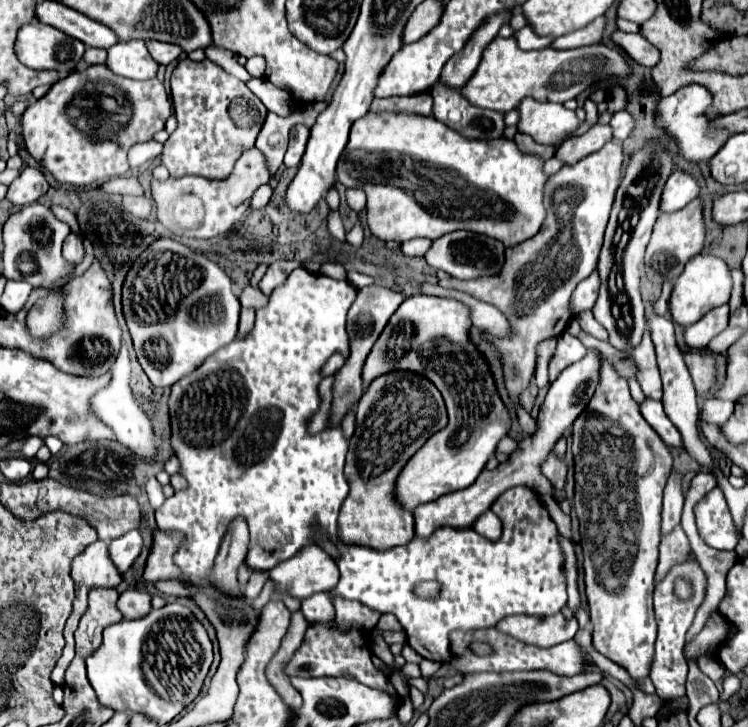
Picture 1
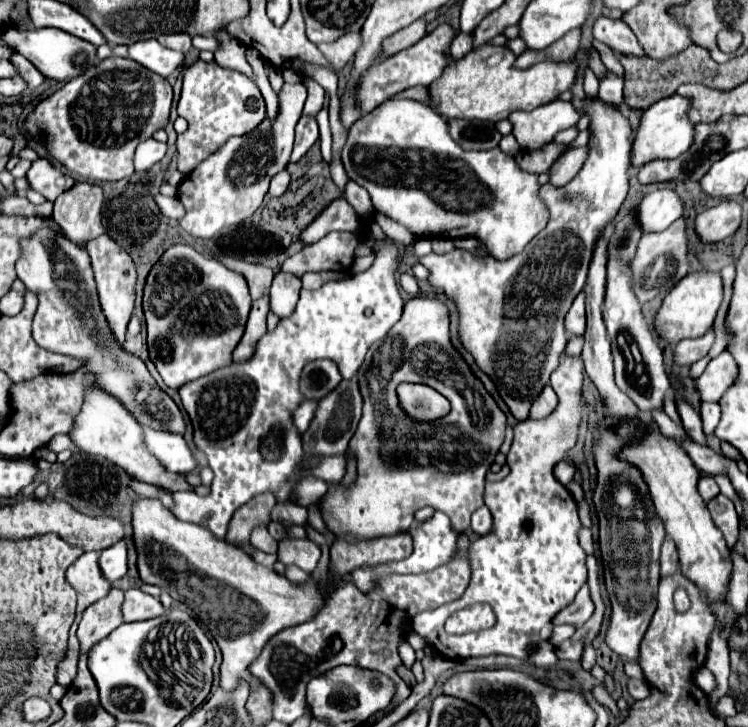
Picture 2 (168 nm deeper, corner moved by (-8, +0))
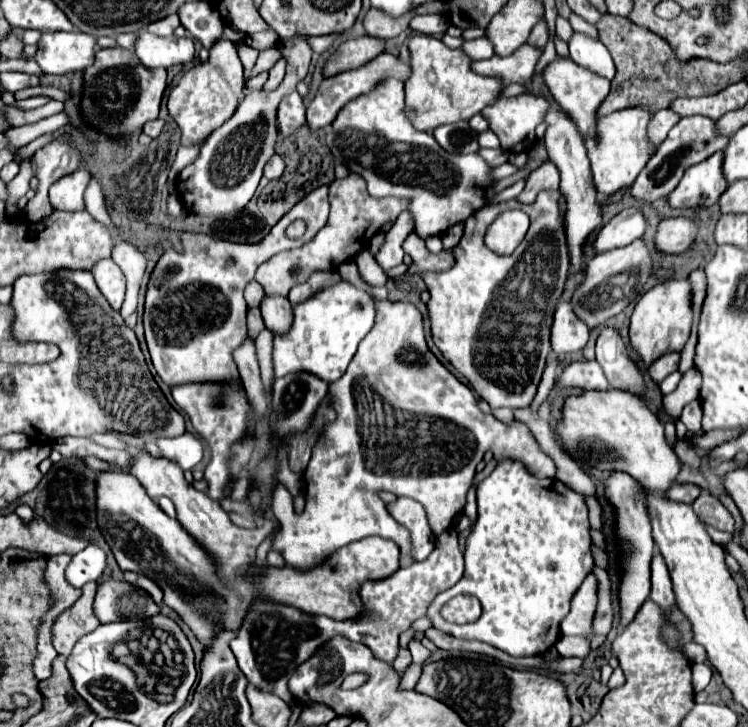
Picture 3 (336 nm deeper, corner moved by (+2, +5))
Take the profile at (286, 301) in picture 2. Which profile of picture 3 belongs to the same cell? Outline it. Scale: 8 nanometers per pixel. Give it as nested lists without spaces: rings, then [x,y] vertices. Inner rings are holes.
[[[281,295],[263,297],[261,313],[265,319],[265,327],[273,335],[289,333],[289,329],[293,325],[293,309],[291,309],[291,303],[287,297],[281,297]]]

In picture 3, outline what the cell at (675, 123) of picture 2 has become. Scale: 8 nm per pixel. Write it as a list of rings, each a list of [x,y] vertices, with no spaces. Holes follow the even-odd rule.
[[[623,109],[617,113],[611,113],[607,117],[599,117],[593,135],[585,135],[585,147],[591,163],[593,173],[593,185],[597,193],[611,195],[619,191],[621,187],[627,187],[635,181],[635,177],[641,173],[641,169],[647,165],[651,155],[655,153],[655,147],[649,143],[645,131],[647,123],[651,119],[651,113],[645,109]]]

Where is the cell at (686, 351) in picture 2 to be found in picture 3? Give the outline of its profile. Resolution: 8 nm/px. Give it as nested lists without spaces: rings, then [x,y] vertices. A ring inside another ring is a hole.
[[[679,353],[663,355],[661,359],[657,359],[657,361],[649,367],[649,375],[651,375],[651,379],[659,385],[667,375],[671,375],[673,371],[677,371],[677,365],[679,365]]]

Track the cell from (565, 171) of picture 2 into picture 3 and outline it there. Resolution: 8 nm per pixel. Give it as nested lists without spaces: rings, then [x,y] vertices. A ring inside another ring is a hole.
[[[547,161],[547,163],[543,163],[537,171],[533,171],[531,175],[529,175],[529,179],[527,179],[527,185],[525,185],[525,189],[523,189],[523,193],[517,197],[521,203],[533,203],[535,201],[535,197],[537,197],[537,193],[541,193],[541,191],[553,191],[553,189],[559,189],[559,171],[557,171],[557,167],[551,163],[551,161]]]

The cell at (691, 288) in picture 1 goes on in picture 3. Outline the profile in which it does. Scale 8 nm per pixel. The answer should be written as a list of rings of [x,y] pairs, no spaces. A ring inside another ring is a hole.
[[[669,279],[653,289],[649,289],[635,305],[633,315],[631,315],[631,325],[629,325],[629,341],[633,351],[639,355],[645,367],[649,367],[655,359],[659,359],[665,353],[681,351],[683,345],[689,339],[691,331],[691,287],[689,283]]]

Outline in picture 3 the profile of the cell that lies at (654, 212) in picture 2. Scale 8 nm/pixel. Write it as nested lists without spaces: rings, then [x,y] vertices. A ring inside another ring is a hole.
[[[625,209],[599,229],[599,233],[595,235],[591,245],[593,245],[595,253],[625,247],[631,241],[639,239],[643,235],[645,227],[647,227],[647,221],[639,211]]]

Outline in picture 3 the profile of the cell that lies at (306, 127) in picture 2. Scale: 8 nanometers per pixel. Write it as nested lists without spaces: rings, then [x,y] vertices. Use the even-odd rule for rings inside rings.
[[[297,91],[285,95],[277,107],[277,121],[283,135],[291,135],[297,127],[305,123],[305,107],[301,103],[301,95]]]

